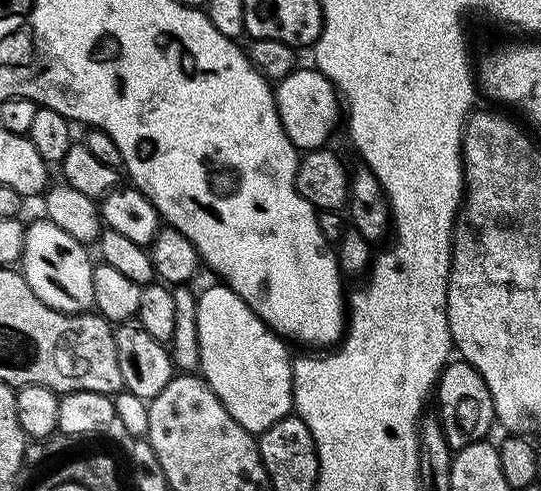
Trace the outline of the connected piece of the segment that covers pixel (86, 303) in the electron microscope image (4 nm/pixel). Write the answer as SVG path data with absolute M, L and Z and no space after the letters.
M45 218L29 221L24 234L24 250L20 261L22 277L32 286L32 294L40 298L49 308L61 312L86 314L94 308L92 294L92 274L95 261L90 260L87 245L76 242L72 234L64 234L60 226L56 226Z

